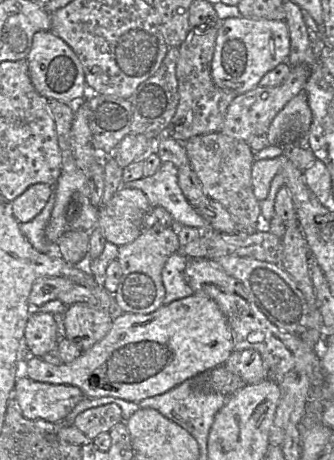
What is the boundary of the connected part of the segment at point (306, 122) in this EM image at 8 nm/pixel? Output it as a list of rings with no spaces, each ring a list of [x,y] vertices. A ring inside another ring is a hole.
[[[303,90],[293,97],[272,121],[268,132],[263,136],[254,136],[248,144],[254,152],[269,145],[287,145],[302,143],[312,122],[312,112],[308,105],[307,94]]]

